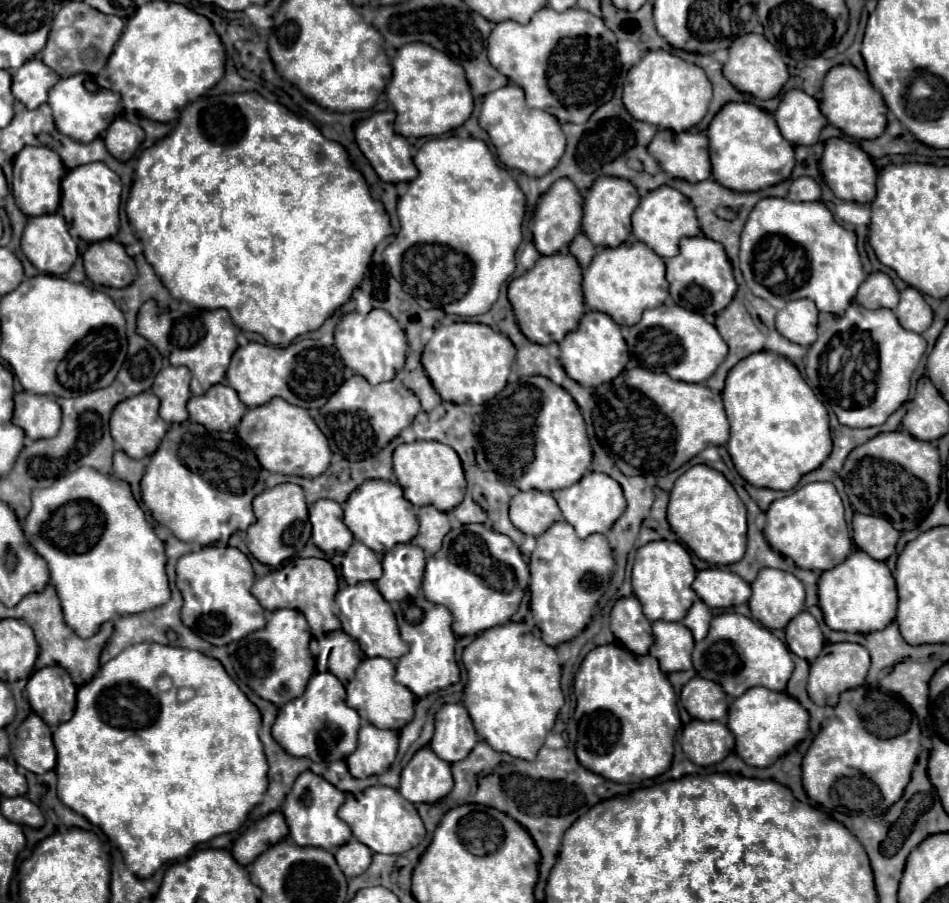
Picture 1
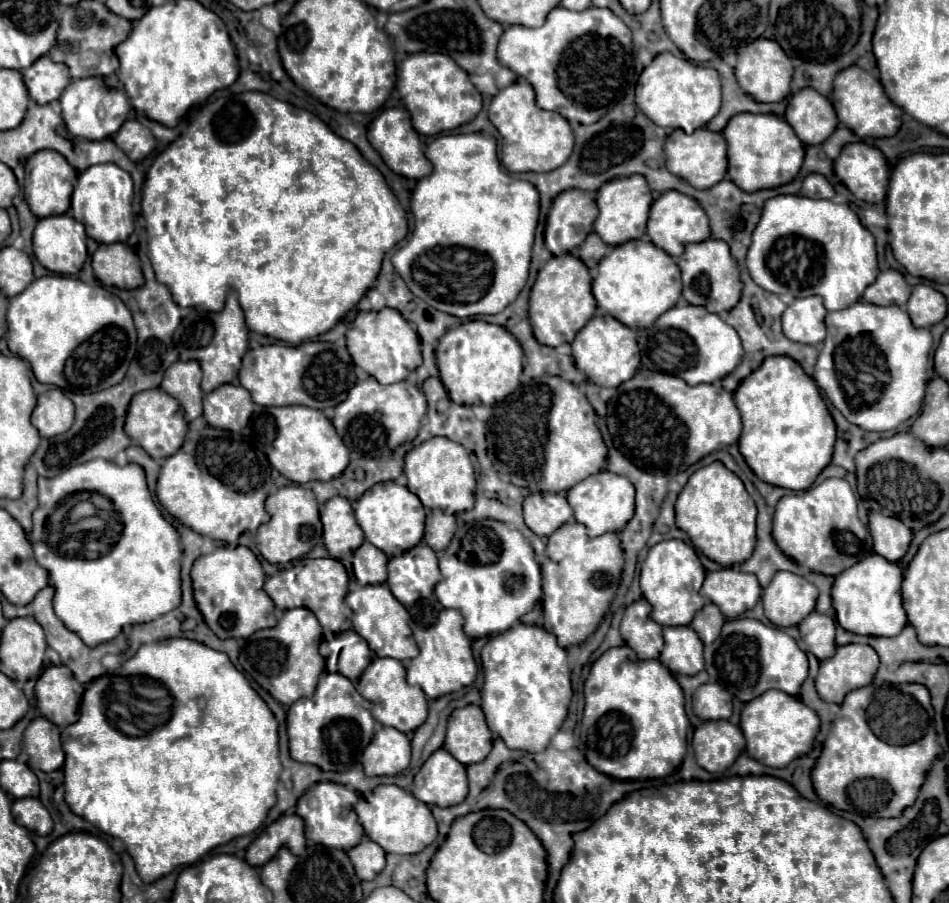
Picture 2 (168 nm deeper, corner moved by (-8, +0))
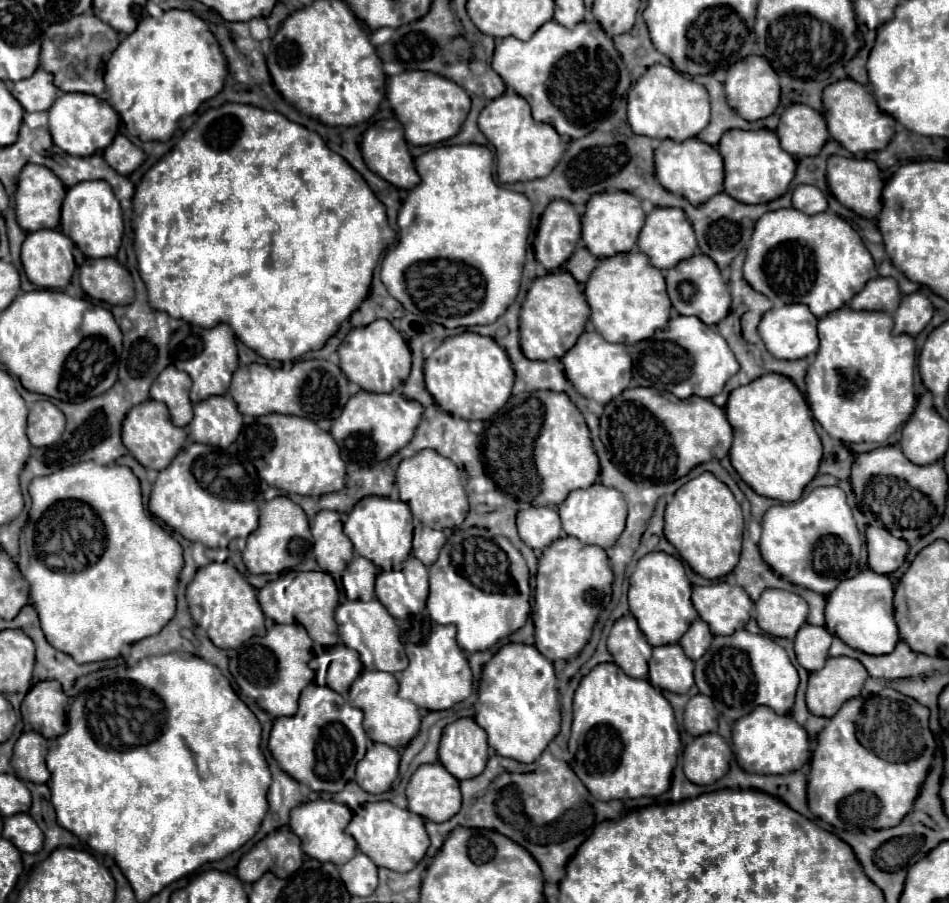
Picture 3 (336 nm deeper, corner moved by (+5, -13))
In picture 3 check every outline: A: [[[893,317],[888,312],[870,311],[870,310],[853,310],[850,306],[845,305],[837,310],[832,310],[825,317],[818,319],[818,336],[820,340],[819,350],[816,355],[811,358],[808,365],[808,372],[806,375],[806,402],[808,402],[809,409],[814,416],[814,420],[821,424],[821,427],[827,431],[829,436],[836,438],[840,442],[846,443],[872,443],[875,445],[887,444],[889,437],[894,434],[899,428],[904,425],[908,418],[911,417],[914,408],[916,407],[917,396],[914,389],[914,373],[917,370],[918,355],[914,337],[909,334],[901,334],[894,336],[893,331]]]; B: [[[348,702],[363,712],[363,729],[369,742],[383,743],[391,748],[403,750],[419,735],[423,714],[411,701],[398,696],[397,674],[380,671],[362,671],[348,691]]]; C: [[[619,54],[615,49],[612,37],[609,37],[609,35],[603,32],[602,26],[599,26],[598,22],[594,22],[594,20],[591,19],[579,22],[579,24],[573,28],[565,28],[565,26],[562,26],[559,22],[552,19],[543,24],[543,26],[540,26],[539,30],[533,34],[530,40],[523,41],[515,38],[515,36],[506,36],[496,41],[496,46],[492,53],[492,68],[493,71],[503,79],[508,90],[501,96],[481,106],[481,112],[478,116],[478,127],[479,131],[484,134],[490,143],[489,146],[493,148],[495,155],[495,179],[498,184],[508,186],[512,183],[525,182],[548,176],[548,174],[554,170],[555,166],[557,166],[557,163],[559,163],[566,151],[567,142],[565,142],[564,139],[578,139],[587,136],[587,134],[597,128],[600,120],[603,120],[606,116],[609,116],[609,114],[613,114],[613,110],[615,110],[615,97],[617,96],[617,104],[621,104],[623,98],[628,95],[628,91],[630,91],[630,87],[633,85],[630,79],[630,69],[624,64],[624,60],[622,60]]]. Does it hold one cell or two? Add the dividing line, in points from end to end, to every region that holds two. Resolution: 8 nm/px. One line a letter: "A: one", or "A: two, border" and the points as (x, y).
A: one
B: one
C: two, border (508, 89), (518, 93), (524, 99), (534, 119), (538, 122), (548, 123), (563, 139)

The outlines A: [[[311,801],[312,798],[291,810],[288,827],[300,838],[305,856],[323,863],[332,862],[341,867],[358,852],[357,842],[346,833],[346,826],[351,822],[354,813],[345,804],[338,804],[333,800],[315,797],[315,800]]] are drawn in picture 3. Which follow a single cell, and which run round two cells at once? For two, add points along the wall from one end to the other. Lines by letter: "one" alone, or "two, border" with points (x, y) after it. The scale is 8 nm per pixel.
A: one

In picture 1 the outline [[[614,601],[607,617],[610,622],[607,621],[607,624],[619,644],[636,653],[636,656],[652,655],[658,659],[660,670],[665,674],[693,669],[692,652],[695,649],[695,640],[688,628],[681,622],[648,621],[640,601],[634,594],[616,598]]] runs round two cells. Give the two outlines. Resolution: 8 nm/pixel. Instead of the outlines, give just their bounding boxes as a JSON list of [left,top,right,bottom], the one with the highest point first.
[[607,594,653,656],[649,621,695,674]]

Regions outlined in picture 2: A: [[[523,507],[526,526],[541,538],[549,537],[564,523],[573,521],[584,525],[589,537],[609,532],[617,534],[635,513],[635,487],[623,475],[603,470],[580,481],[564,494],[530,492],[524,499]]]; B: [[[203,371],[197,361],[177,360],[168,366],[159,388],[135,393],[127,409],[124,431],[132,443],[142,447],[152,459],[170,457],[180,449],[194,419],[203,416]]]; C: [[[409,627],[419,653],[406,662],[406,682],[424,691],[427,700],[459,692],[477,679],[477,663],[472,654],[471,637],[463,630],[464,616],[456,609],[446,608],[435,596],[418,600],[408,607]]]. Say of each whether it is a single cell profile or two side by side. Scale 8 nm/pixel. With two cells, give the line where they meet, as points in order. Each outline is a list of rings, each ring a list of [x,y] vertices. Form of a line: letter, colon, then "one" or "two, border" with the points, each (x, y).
A: two, border (564, 494), (567, 503), (571, 507), (574, 520)
B: two, border (158, 388), (170, 394), (178, 402), (183, 412), (183, 417), (191, 423)
C: one

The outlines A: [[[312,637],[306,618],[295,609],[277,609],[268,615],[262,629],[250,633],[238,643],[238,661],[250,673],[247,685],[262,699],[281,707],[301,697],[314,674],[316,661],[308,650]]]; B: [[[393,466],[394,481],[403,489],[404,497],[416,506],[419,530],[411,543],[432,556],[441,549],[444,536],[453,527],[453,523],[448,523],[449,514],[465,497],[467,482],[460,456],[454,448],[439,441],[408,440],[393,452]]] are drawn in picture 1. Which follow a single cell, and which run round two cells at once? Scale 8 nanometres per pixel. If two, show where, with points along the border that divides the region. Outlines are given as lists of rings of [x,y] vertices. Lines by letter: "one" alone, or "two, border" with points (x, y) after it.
A: one
B: two, border (416, 508), (432, 504), (440, 510), (449, 513)

